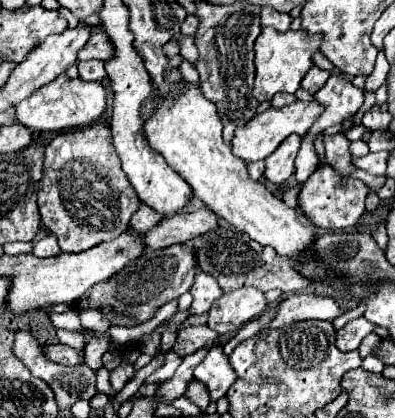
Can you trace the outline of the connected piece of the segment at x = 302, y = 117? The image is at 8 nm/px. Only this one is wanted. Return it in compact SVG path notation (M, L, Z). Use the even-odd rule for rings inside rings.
M311 99L311 101L295 101L295 103L291 103L291 105L283 107L283 109L273 109L271 107L271 109L263 111L263 113L259 113L259 115L255 115L247 125L243 125L243 127L239 127L235 131L235 137L233 137L233 143L231 143L233 155L241 157L245 163L267 159L279 147L279 143L285 137L289 137L293 133L303 137L307 133L307 129L319 119L319 115L321 115L321 103L317 103L315 99Z

